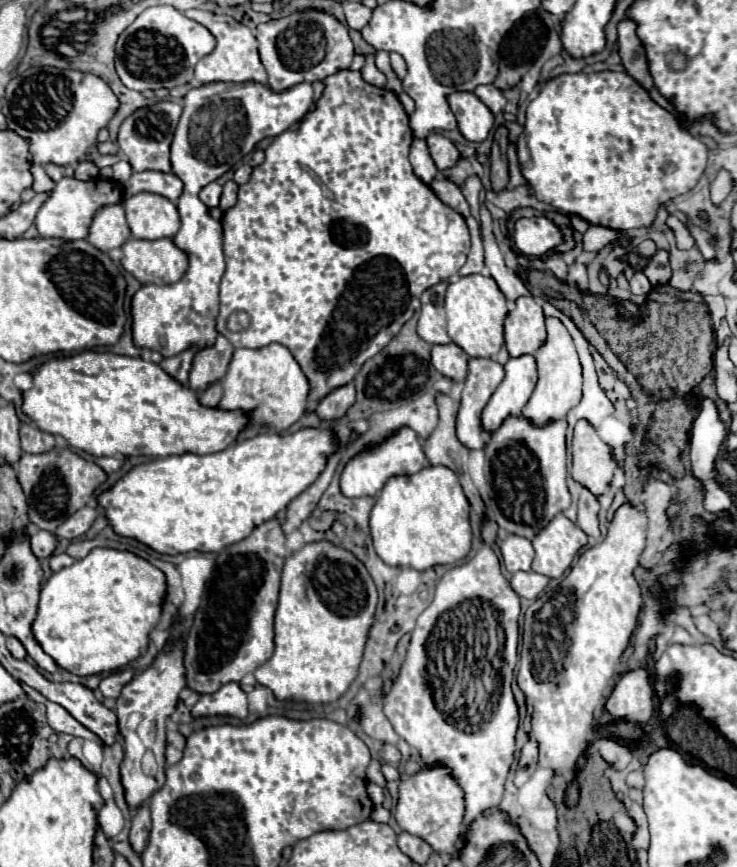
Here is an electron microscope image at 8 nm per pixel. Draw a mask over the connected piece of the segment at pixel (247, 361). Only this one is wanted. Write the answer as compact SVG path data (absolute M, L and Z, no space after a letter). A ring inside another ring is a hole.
M272 343L262 349L236 349L226 377L220 381L224 395L218 403L222 411L242 411L250 425L266 425L276 433L288 431L306 409L308 379L284 345Z

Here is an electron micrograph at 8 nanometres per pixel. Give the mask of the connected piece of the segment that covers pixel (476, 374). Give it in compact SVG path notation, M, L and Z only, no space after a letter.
M472 357L468 361L468 377L462 389L456 431L462 445L468 449L484 449L490 435L482 431L480 413L488 399L504 379L504 367L490 357Z

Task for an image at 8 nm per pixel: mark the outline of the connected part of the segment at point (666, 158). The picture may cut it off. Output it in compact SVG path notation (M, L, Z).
M602 71L597 73L564 73L558 75L554 79L550 79L548 83L544 83L544 87L540 89L538 97L528 105L526 109L526 121L523 126L522 134L517 139L516 152L520 169L524 179L528 181L534 197L542 203L548 203L564 213L572 213L582 217L584 221L592 223L592 225L602 225L602 227L610 227L610 229L618 229L618 231L626 231L626 229L636 229L636 227L650 227L658 215L658 209L678 197L688 193L692 187L696 187L696 183L700 181L704 169L706 169L706 159L708 159L708 149L706 145L692 137L680 123L678 119L662 109L658 103L654 103L648 95L648 91L644 87L640 87L640 83L636 83L636 79L632 79L628 73L614 73L614 71Z

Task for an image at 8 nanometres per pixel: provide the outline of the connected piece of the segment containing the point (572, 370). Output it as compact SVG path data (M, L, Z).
M552 317L546 319L546 331L548 331L546 343L534 353L538 363L538 375L540 375L538 385L528 405L522 411L522 417L528 419L534 427L544 427L556 419L564 419L566 413L572 407L576 407L582 399L582 369L570 333L558 319Z

